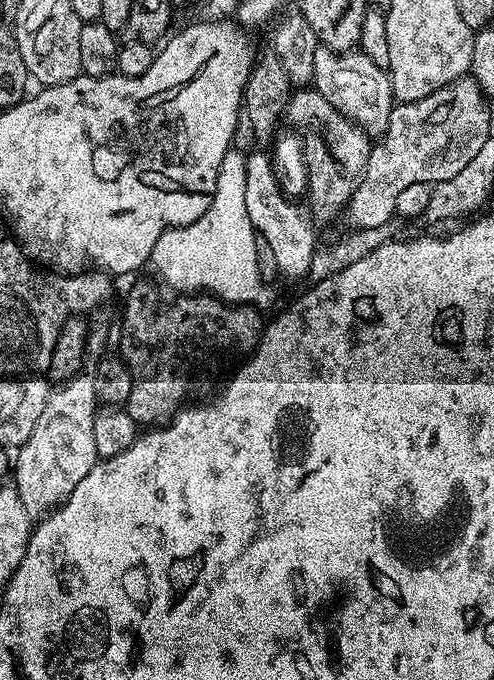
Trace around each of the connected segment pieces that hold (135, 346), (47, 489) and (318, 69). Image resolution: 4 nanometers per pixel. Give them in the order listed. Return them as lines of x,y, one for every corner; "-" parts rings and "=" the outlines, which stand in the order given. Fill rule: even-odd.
136,284
129,290
128,301
124,304
124,321
120,324
118,355
132,375
126,411
140,426
160,426
171,420
185,407
187,400
184,399
192,392
192,371
195,368
209,368
216,372
227,360
239,361
247,357
255,352
262,331
261,313
255,307
225,304
207,294
180,294
172,298
176,300
163,300
161,289
152,284
=
77,374
49,391
42,418
34,422
30,438
26,438
14,456
14,487
29,516
47,517
68,499
74,486
90,474
98,459
94,450
94,418
97,411
98,401
91,374
=
323,46
314,54
314,74
312,84
334,110
338,110
347,120
353,120
370,138
383,136
390,122
394,107
391,78
385,69
378,67
366,54
359,50
335,52

